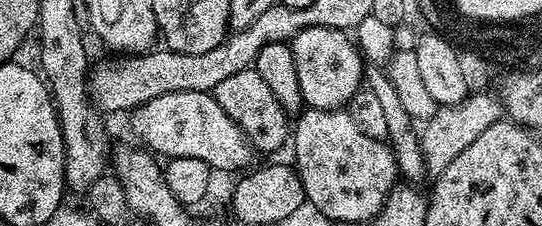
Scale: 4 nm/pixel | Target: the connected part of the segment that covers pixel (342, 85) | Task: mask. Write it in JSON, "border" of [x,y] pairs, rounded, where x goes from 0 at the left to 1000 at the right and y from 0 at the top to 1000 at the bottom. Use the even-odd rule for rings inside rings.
{"border":[[[576,115],[568,133],[554,133],[554,150],[533,181],[539,239],[546,257],[557,456],[565,478],[637,482],[638,456],[659,416],[661,385],[670,385],[672,252],[659,190],[638,159],[644,155],[629,124]]]}

